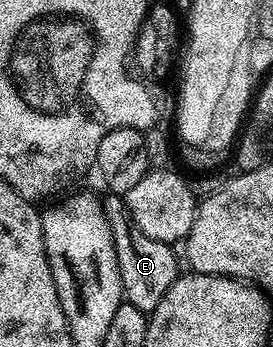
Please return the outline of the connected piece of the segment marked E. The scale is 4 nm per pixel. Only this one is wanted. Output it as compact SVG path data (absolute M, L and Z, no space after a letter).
M108 195L103 198L106 219L114 235L114 251L118 255L118 271L124 288L124 301L138 307L145 315L151 315L154 307L162 303L162 295L176 282L178 262L176 250L167 241L150 239L143 231L138 231L138 223L128 210L128 202L123 196Z

